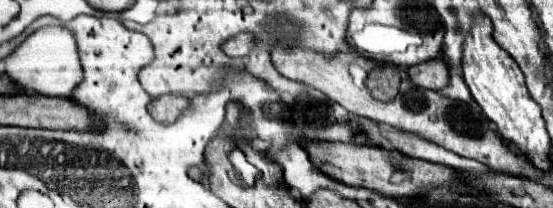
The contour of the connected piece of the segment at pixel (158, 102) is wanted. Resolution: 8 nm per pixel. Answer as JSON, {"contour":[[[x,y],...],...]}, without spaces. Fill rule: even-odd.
{"contour":[[[162,95],[148,105],[148,113],[160,123],[174,123],[178,115],[190,107],[190,99],[182,95]]]}

